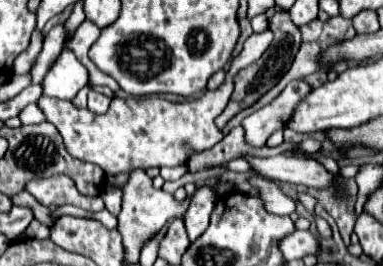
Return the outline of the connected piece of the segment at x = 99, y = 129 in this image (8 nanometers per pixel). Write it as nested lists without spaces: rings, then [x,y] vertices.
[[[271,31],[253,33],[243,51],[233,59],[231,69],[227,73],[227,81],[217,91],[205,91],[199,99],[171,103],[161,97],[113,97],[111,107],[103,115],[95,115],[89,109],[77,109],[71,101],[41,97],[37,101],[39,109],[45,113],[47,121],[57,127],[61,137],[65,139],[67,151],[81,159],[99,165],[107,175],[127,173],[135,167],[175,167],[187,163],[191,153],[201,153],[211,149],[215,143],[223,139],[223,133],[215,125],[215,117],[225,109],[231,91],[233,91],[233,75],[257,61],[271,43]]]

